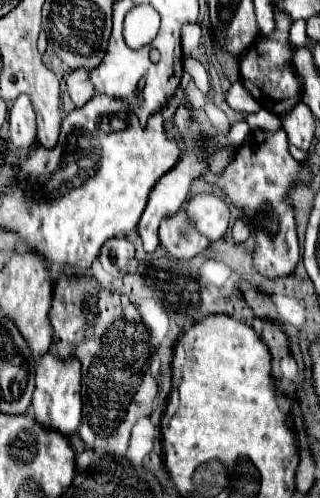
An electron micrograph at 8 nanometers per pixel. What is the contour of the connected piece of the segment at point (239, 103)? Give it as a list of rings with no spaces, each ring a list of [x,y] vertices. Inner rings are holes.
[[[241,82],[231,84],[231,88],[227,92],[227,104],[235,112],[243,112],[243,114],[251,114],[251,112],[259,112],[261,110],[261,104],[241,86]]]

